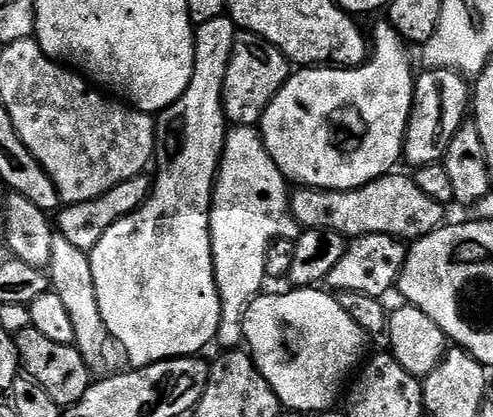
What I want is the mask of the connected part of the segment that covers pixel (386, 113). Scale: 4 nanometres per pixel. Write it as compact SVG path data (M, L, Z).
M380 19L370 37L374 42L374 55L363 65L354 69L301 68L289 76L278 95L274 95L270 107L266 107L258 128L264 136L266 151L270 151L270 159L278 163L289 182L309 189L357 189L393 172L399 166L396 164L401 164L408 116L412 110L412 61L408 58L406 42L387 20Z

